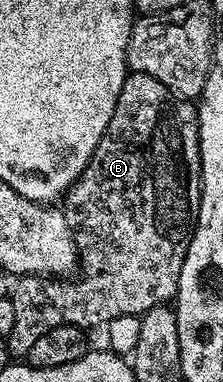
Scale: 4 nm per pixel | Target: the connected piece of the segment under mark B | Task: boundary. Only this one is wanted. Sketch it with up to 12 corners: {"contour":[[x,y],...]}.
{"contour":[[129,72],[80,179],[88,321],[175,298],[197,106]]}

